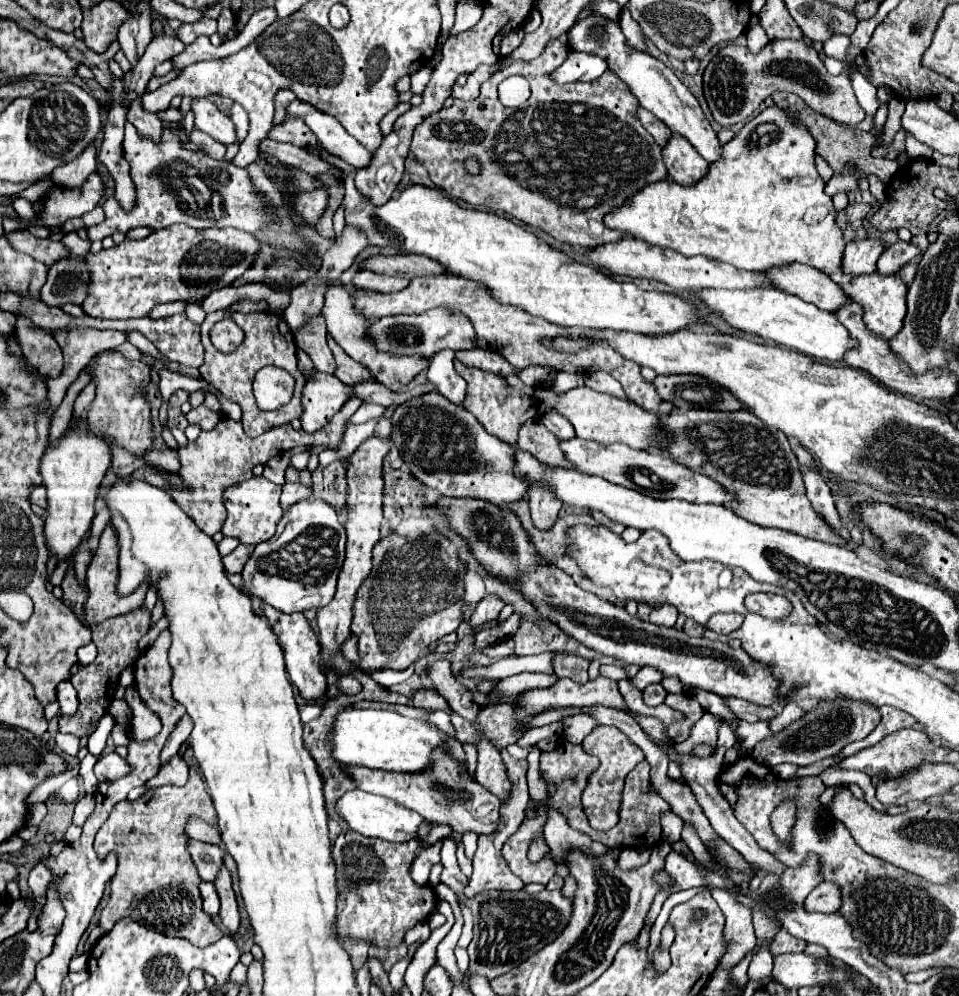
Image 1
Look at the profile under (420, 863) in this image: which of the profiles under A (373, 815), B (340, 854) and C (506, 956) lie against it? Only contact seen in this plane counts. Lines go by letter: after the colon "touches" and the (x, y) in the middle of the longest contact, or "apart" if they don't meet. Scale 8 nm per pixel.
A: apart
B: touches (410, 872)
C: touches (440, 851)

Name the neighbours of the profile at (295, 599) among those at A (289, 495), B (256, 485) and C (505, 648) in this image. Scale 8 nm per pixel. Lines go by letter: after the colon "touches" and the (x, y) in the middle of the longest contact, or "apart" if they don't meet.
A: touches (296, 502)
B: touches (274, 532)
C: apart

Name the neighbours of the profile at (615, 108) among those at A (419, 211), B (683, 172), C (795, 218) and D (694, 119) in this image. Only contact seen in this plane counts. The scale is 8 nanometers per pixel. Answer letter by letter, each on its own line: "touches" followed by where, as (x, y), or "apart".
A: touches (452, 198)
B: touches (663, 162)
C: touches (622, 203)
D: touches (625, 84)

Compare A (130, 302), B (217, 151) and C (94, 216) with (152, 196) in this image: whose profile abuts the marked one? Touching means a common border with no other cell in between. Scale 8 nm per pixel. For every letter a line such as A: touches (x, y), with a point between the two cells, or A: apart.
A: touches (211, 227)
B: touches (211, 155)
C: touches (102, 220)

